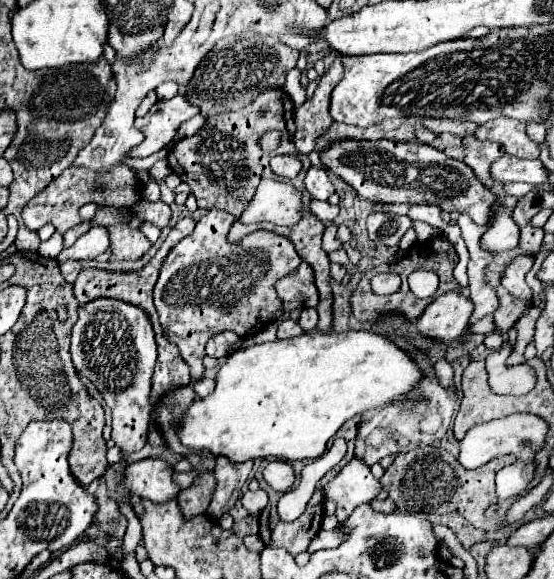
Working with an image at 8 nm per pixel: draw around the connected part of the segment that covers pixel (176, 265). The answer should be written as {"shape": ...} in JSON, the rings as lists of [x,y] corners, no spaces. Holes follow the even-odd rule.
{"shape":[[[222,209],[208,211],[204,217],[200,217],[194,227],[194,233],[184,237],[168,253],[160,269],[158,283],[154,287],[154,305],[158,309],[162,329],[168,341],[178,345],[182,359],[190,365],[192,379],[200,379],[204,375],[204,365],[202,365],[202,359],[206,355],[204,347],[212,335],[222,333],[222,331],[234,331],[238,333],[238,337],[252,337],[272,321],[272,315],[278,313],[282,305],[280,299],[276,297],[274,283],[282,279],[284,275],[288,275],[290,271],[294,271],[302,263],[292,241],[272,231],[258,229],[246,235],[238,243],[228,243],[228,231],[232,223],[234,223],[234,217]],[[200,295],[216,295],[216,299],[214,303],[202,303]]]}

